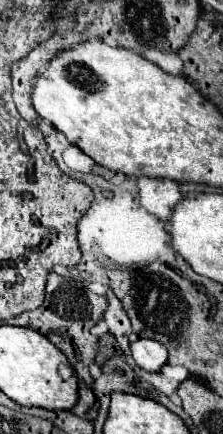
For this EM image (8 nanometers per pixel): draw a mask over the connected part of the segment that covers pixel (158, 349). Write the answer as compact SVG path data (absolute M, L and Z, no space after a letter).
M140 338L134 344L130 344L130 354L136 366L140 366L146 372L158 372L168 358L166 348L160 342L154 342L148 338Z

